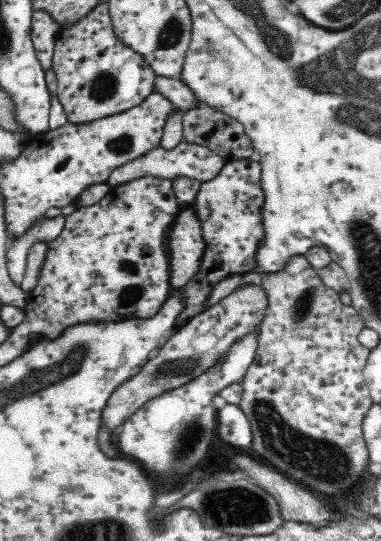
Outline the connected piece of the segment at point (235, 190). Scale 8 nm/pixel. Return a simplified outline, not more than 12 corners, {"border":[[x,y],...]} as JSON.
{"border":[[225,162],[195,209],[204,250],[172,295],[177,330],[217,284],[257,268],[260,162]]}

